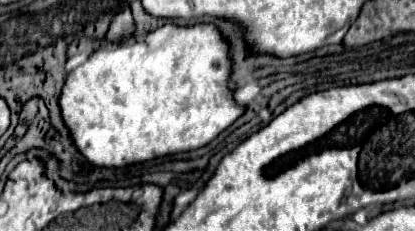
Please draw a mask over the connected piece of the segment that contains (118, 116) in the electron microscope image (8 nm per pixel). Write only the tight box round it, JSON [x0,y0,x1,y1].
[61,23,245,167]

